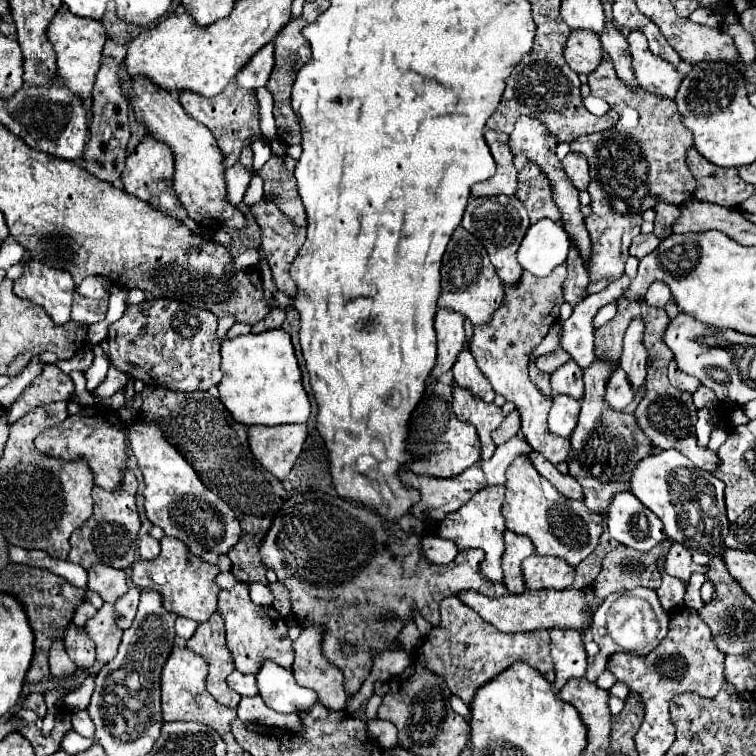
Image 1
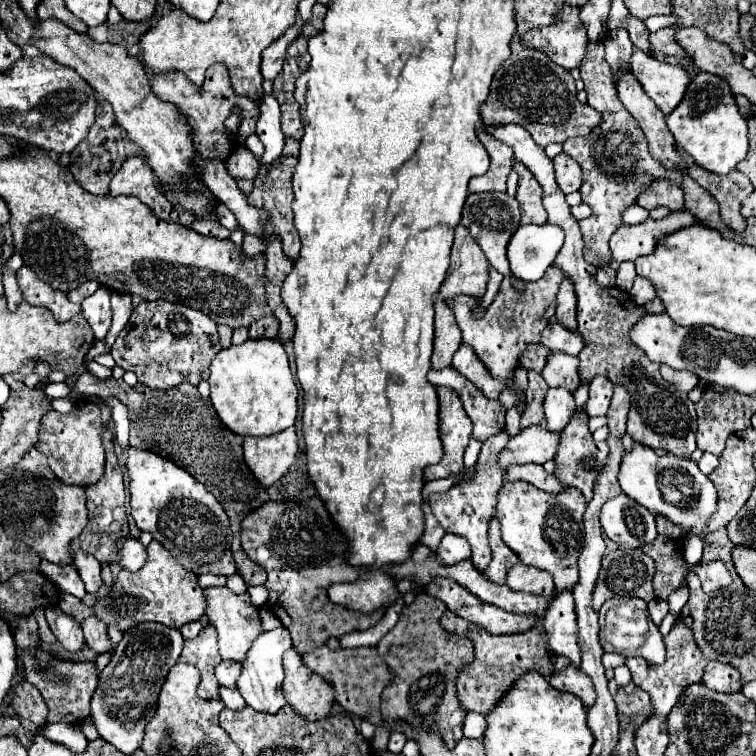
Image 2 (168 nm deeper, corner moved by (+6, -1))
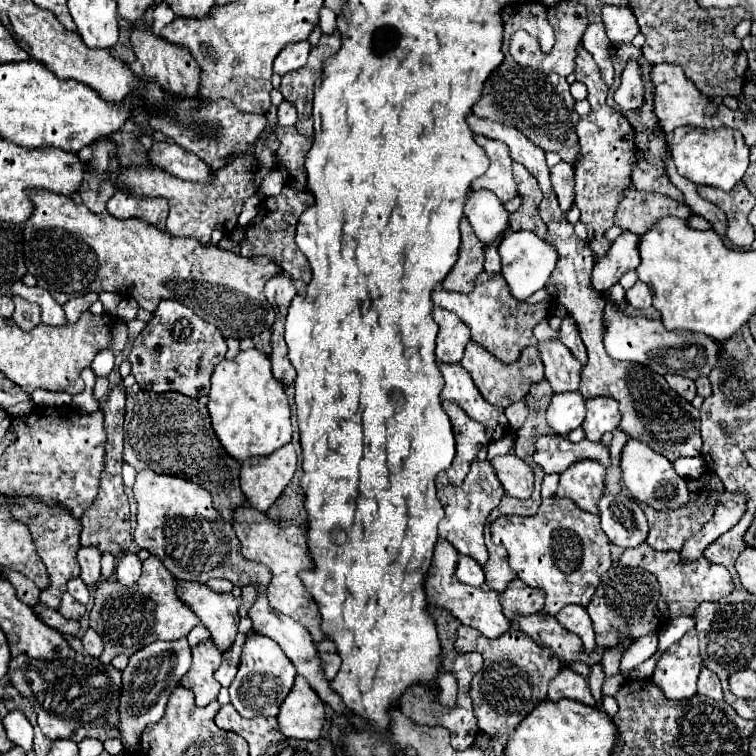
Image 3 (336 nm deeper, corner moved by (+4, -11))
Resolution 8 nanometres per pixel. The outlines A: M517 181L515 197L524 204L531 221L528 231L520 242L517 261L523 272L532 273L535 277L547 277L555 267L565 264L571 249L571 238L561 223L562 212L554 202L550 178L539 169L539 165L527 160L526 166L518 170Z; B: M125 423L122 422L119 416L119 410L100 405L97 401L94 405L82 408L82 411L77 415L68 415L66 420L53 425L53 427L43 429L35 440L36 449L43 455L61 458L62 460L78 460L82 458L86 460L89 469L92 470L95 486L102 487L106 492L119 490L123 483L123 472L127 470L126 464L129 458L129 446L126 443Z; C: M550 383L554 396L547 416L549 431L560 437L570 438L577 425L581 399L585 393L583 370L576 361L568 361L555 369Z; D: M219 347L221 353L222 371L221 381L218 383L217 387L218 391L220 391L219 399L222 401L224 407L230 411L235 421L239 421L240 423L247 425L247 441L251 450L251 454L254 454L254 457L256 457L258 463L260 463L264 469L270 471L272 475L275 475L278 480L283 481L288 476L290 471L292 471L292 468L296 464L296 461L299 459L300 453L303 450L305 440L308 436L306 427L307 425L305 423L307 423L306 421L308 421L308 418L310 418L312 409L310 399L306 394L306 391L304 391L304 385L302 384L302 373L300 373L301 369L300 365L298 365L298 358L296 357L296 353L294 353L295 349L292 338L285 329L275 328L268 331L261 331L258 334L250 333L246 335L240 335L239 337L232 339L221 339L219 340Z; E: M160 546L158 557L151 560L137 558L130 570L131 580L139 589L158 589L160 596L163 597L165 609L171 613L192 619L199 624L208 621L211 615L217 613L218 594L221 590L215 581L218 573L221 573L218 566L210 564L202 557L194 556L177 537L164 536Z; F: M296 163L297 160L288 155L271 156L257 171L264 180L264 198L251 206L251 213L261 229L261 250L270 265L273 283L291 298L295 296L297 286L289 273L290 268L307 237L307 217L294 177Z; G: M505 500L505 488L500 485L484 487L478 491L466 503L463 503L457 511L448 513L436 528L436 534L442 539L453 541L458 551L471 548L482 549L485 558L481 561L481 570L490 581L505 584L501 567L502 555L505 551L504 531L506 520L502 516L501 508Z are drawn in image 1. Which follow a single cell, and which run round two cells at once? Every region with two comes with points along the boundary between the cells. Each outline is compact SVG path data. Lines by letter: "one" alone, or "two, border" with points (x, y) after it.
A: two, border (560, 222), (545, 217), (531, 224)
B: one
C: two, border (554, 396), (556, 394), (567, 394), (580, 400)
D: two, border (304, 424), (252, 424), (247, 426)
E: one
F: two, border (264, 198), (270, 199), (295, 224), (306, 226)
G: one

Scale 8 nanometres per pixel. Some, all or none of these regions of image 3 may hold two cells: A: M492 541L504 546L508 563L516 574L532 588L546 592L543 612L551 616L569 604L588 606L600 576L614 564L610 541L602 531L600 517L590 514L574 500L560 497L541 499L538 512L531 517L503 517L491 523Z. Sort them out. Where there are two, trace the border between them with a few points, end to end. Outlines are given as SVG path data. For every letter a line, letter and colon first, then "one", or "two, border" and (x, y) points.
A: one

